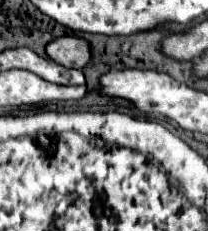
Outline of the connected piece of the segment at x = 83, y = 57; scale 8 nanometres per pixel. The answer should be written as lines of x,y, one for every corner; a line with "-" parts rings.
63,35
63,37
53,39
51,43
47,43
45,51
55,63
59,63
63,67
83,69
91,61
89,43
75,35

